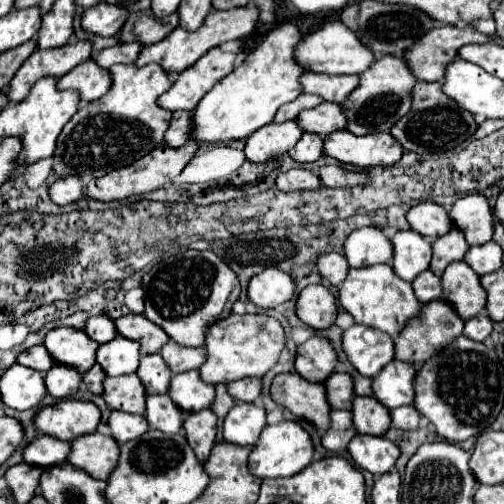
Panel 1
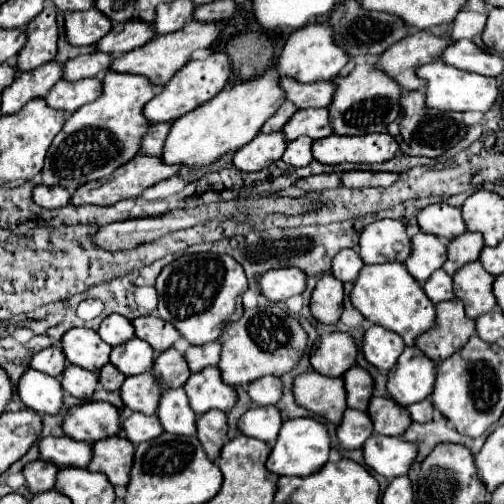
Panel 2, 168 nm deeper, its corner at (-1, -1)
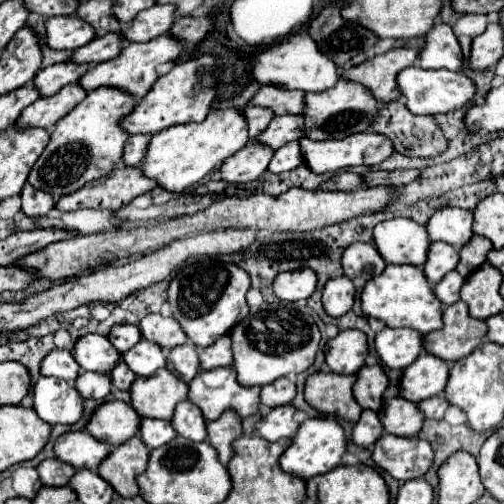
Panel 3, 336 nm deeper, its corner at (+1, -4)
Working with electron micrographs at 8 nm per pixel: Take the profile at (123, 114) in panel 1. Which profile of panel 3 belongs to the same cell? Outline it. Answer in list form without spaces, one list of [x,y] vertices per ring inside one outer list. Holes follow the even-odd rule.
[[[98,87],[90,91],[82,103],[78,103],[66,117],[56,123],[50,143],[32,167],[28,183],[34,189],[50,193],[58,201],[62,195],[70,195],[86,183],[110,175],[116,163],[122,161],[122,149],[130,137],[120,127],[120,121],[130,115],[134,105],[134,95],[116,87]]]

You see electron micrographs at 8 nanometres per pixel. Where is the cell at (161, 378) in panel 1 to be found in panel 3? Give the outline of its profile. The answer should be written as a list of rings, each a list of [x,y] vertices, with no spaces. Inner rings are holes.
[[[184,343],[170,349],[166,359],[166,369],[178,375],[184,383],[190,383],[190,379],[194,379],[194,375],[200,371],[196,347],[192,343]]]

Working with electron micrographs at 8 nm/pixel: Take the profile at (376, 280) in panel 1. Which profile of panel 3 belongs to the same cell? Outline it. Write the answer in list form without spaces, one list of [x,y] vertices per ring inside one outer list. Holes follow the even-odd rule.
[[[386,265],[380,275],[366,281],[360,301],[362,313],[384,321],[386,327],[410,327],[422,335],[442,327],[442,303],[434,297],[422,269],[416,265]]]

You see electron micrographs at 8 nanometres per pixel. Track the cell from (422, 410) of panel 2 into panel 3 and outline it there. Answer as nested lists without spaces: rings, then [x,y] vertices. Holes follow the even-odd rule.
[[[430,397],[430,399],[420,401],[418,407],[426,419],[442,419],[442,415],[448,407],[448,401],[444,397]]]

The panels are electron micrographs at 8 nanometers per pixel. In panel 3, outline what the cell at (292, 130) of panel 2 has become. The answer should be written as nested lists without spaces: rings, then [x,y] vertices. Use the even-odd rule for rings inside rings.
[[[286,115],[286,117],[274,117],[270,127],[260,133],[258,141],[270,145],[272,149],[280,149],[282,145],[290,141],[298,141],[306,137],[306,131],[302,131],[302,115]]]

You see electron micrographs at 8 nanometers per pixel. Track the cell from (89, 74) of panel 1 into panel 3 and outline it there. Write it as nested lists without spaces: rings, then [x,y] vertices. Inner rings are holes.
[[[80,83],[66,85],[56,95],[40,97],[34,105],[26,107],[16,121],[16,127],[42,127],[52,131],[56,121],[68,115],[68,111],[86,99],[86,95],[88,93]]]

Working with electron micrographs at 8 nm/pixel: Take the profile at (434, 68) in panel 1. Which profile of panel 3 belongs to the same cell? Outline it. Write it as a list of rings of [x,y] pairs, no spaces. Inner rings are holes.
[[[414,47],[390,49],[382,55],[366,59],[364,63],[348,69],[346,79],[366,85],[380,103],[396,101],[402,97],[396,85],[396,77],[404,67],[414,65],[416,59],[418,59],[418,49]]]

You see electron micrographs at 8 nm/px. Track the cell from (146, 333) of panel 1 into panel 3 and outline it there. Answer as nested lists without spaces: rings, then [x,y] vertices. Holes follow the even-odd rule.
[[[146,315],[140,321],[140,331],[142,331],[144,339],[158,343],[164,349],[172,349],[172,347],[184,345],[188,341],[186,333],[182,331],[182,327],[178,325],[178,321],[174,317]]]

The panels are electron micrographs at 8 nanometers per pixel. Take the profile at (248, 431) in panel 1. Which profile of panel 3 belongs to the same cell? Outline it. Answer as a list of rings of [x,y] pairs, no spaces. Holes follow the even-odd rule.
[[[282,405],[270,409],[270,413],[262,415],[256,423],[256,435],[260,435],[266,441],[278,441],[282,437],[294,437],[298,423],[292,419],[294,407]]]

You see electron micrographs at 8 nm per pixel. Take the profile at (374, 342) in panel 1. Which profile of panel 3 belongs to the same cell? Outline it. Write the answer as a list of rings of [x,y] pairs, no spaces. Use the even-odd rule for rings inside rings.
[[[384,327],[376,335],[376,353],[390,369],[406,369],[422,353],[422,335],[412,329]]]

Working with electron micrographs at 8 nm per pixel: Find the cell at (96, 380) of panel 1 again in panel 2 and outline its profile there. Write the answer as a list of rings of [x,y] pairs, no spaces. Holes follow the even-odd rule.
[[[106,364],[102,370],[100,370],[100,384],[106,388],[106,390],[120,390],[122,382],[126,380],[126,376],[114,366],[114,364]]]

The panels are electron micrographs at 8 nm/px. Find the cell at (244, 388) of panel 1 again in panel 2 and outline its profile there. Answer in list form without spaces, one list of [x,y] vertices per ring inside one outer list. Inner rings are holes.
[[[264,376],[260,380],[254,380],[248,386],[248,394],[250,394],[254,406],[276,404],[282,396],[282,380],[278,376]]]

